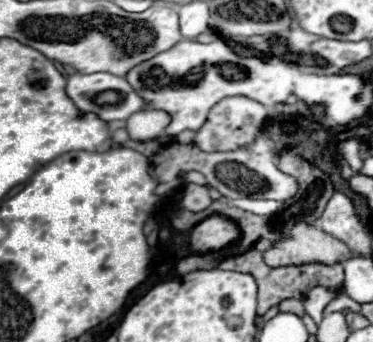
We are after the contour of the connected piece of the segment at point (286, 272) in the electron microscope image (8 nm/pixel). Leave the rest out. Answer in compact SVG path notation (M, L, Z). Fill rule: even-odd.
M250 249L242 255L236 257L228 257L224 261L218 263L218 269L230 269L230 271L240 271L240 273L252 273L256 277L258 283L258 315L264 315L272 305L278 305L280 301L288 299L288 297L296 297L296 299L304 299L304 295L308 295L308 291L316 285L328 287L332 291L340 291L342 283L344 283L344 271L342 265L320 265L320 263L308 263L308 265L290 265L290 267L268 267L262 259L262 253L258 253L256 249Z

